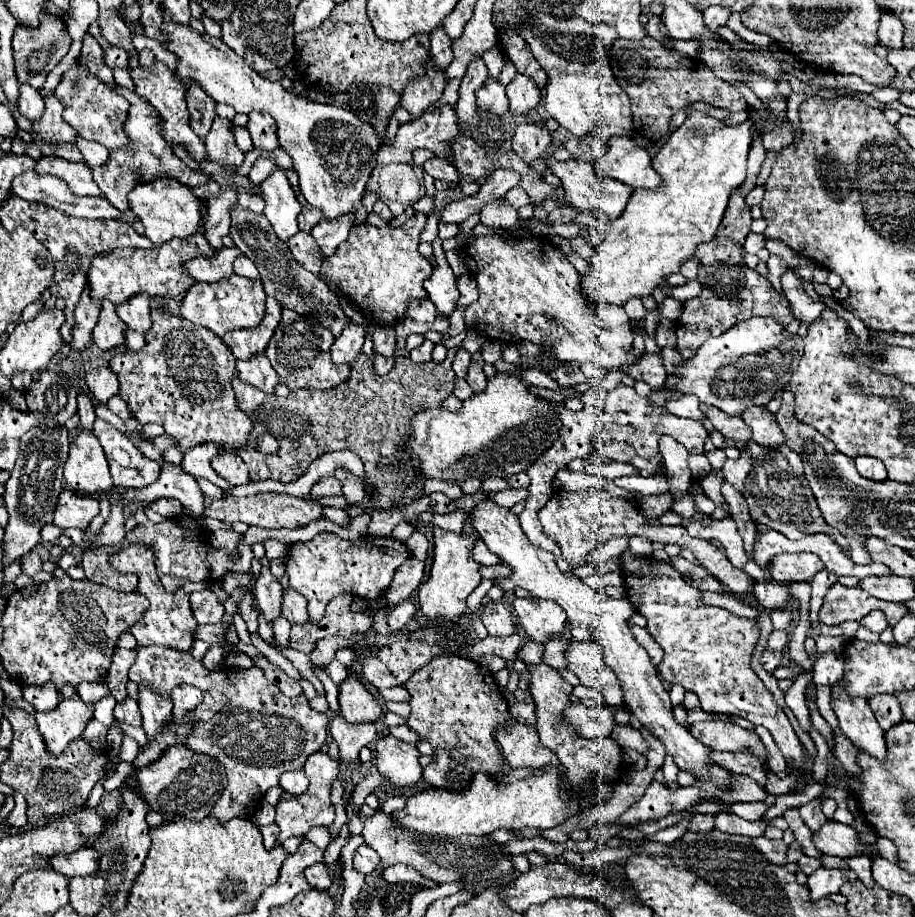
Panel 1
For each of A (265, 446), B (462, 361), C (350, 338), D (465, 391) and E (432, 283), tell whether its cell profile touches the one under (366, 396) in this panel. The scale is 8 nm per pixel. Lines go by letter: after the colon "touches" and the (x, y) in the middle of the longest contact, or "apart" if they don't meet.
A: touches (264, 453)
B: touches (451, 364)
C: touches (356, 359)
D: touches (454, 385)
E: apart

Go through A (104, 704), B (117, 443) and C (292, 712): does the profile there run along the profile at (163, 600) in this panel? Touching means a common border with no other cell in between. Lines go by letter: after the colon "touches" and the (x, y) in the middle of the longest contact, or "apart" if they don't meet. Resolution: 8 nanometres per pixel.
A: apart
B: apart
C: touches (164, 646)

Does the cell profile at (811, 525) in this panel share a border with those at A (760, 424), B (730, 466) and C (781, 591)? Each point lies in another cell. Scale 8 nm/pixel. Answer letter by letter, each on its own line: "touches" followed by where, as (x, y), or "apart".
A: touches (766, 444)
B: touches (750, 466)
C: apart

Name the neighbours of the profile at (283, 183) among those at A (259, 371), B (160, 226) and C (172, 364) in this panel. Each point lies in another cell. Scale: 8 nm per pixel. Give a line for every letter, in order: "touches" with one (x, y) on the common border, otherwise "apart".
A: apart
B: apart
C: apart

